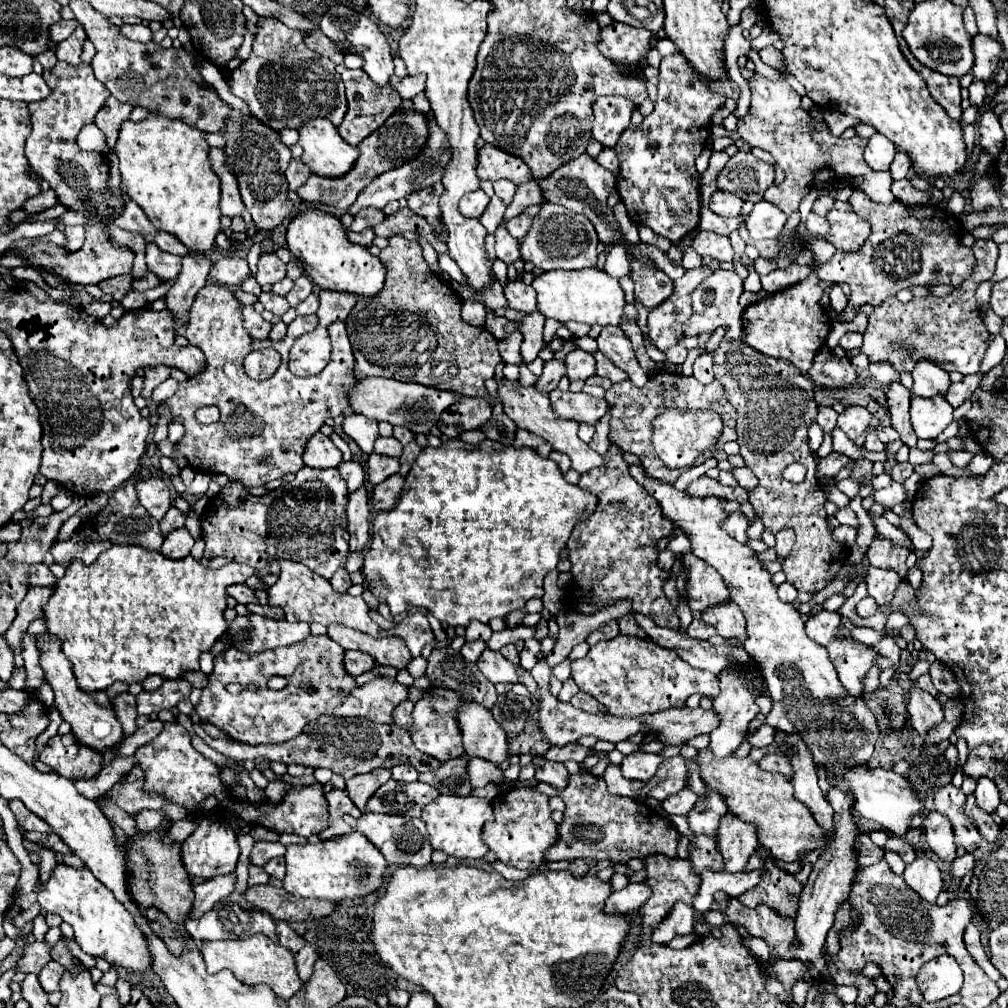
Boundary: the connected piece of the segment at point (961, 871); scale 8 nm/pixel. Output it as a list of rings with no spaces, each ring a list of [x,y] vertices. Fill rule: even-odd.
[[[963,855],[963,857],[957,857],[955,861],[953,861],[953,865],[951,865],[951,875],[955,877],[955,879],[961,879],[963,875],[967,875],[971,869],[973,869],[973,857],[971,855]]]

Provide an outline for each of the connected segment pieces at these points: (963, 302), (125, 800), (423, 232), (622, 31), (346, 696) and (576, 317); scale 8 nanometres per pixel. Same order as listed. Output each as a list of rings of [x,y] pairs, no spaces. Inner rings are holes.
[[[977,239],[971,249],[977,257],[977,267],[973,275],[950,294],[945,297],[913,297],[909,303],[899,303],[895,297],[889,297],[889,301],[875,307],[869,315],[869,327],[863,333],[861,345],[861,351],[869,355],[871,361],[889,361],[899,373],[911,371],[923,357],[935,361],[945,371],[959,371],[963,375],[975,373],[975,369],[981,367],[991,335],[975,303],[975,290],[979,283],[991,279],[995,273],[997,243],[993,239]],[[943,317],[959,317],[955,331],[951,327],[951,331],[943,333]]]
[[[135,765],[127,775],[125,775],[125,785],[119,781],[113,785],[109,793],[103,795],[103,799],[111,799],[119,805],[119,809],[135,815],[143,809],[161,809],[167,805],[167,801],[161,795],[145,793],[143,791],[143,771]]]
[[[401,207],[397,213],[385,217],[383,223],[373,227],[375,235],[379,237],[393,237],[393,235],[403,235],[409,241],[421,241],[427,239],[429,245],[437,251],[437,253],[449,253],[447,245],[441,243],[433,229],[429,229],[429,221],[425,221],[425,217],[417,217],[415,213],[411,213],[409,207]]]
[[[615,21],[601,29],[597,49],[613,63],[633,69],[643,61],[651,43],[655,43],[655,33]]]
[[[309,635],[305,641],[299,641],[297,645],[287,645],[287,647],[277,647],[277,649],[267,649],[265,653],[255,653],[249,657],[249,653],[241,653],[237,645],[231,645],[225,649],[225,653],[215,657],[215,669],[209,675],[209,685],[203,689],[203,697],[199,705],[195,707],[197,715],[201,721],[209,721],[217,725],[223,733],[227,733],[231,739],[249,743],[249,745],[269,745],[269,743],[285,743],[297,735],[301,735],[303,727],[311,721],[317,719],[319,715],[331,715],[331,717],[369,717],[371,721],[377,723],[391,723],[393,717],[393,707],[395,701],[405,701],[407,699],[407,687],[395,681],[393,677],[375,677],[365,685],[357,685],[355,677],[345,673],[345,667],[341,665],[341,657],[345,655],[345,649],[337,645],[331,637],[327,635]],[[281,675],[287,679],[287,687],[281,691],[273,691],[267,687],[269,679]],[[301,681],[309,681],[315,685],[315,691],[309,691],[307,687],[301,687]],[[227,683],[241,683],[243,687],[255,683],[259,685],[259,691],[241,691],[239,695],[227,693]]]
[[[581,269],[581,271],[545,271],[533,279],[533,289],[537,291],[539,311],[545,317],[553,317],[561,323],[581,321],[589,325],[619,325],[623,317],[623,289],[617,279],[601,269]]]

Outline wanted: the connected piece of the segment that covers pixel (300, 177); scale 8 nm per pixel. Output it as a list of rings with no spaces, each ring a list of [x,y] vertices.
[[[291,159],[287,171],[285,171],[285,177],[287,177],[287,183],[289,183],[289,189],[291,191],[297,191],[301,185],[305,185],[307,177],[309,177],[309,167],[301,161],[301,159]]]

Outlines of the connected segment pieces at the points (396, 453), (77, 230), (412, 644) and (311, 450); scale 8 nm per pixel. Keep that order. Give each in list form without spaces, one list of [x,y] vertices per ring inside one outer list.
[[[379,437],[375,441],[375,453],[381,455],[391,455],[391,457],[401,457],[403,445],[395,437]]]
[[[81,225],[67,227],[67,229],[65,229],[65,235],[67,235],[67,243],[63,245],[65,249],[69,249],[69,251],[81,249],[81,245],[83,245],[83,237],[85,237],[85,227],[81,227]]]
[[[423,613],[407,615],[399,625],[395,625],[395,629],[391,629],[391,635],[405,639],[413,657],[421,655],[421,649],[433,641],[433,631]]]
[[[315,433],[305,445],[303,461],[307,467],[313,467],[313,469],[337,467],[341,463],[341,451],[333,445],[333,441],[327,435]]]

